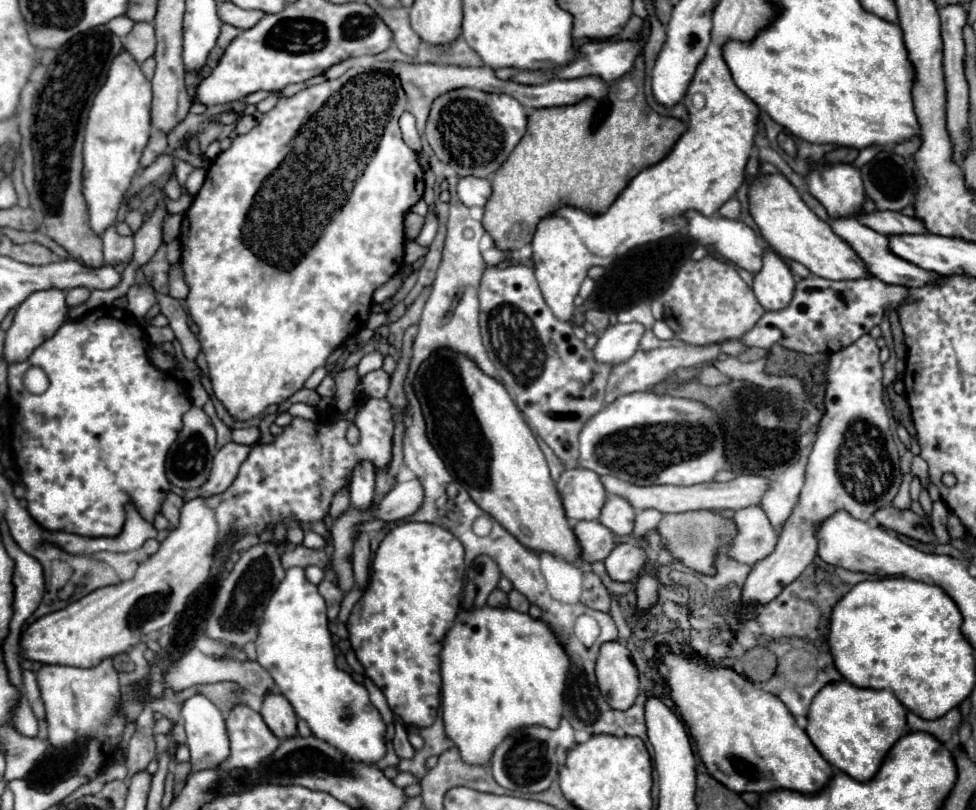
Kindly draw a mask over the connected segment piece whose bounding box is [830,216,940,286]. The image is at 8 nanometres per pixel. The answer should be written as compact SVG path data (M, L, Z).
M846 216L846 218L834 218L830 220L830 228L834 230L836 236L840 236L844 242L850 244L850 248L858 254L858 258L864 262L866 270L884 280L886 284L902 284L902 286L924 286L924 284L934 284L940 276L936 272L928 272L928 270L922 270L906 260L900 260L898 256L894 256L890 250L888 250L888 238L862 226L854 216Z

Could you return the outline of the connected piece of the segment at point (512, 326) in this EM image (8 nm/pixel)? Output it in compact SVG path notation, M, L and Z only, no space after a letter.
M522 264L506 268L486 266L478 288L478 298L480 298L482 342L492 364L498 370L500 382L514 396L532 432L554 450L554 454L560 458L564 466L568 466L572 460L578 458L578 434L584 422L604 408L606 378L612 366L598 364L594 360L592 350L588 350L584 342L574 336L572 324L558 320L552 314L552 310L546 306L540 294L532 266L522 266Z

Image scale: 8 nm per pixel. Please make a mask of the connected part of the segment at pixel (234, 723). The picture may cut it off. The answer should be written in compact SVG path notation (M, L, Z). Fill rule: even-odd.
M236 704L226 718L226 732L230 738L230 756L218 768L256 768L264 756L270 756L280 740L266 726L262 716L246 704Z

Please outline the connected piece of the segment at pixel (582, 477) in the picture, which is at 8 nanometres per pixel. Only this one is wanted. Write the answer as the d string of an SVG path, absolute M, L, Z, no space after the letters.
M586 468L564 470L556 482L568 520L596 520L606 500L600 476Z

